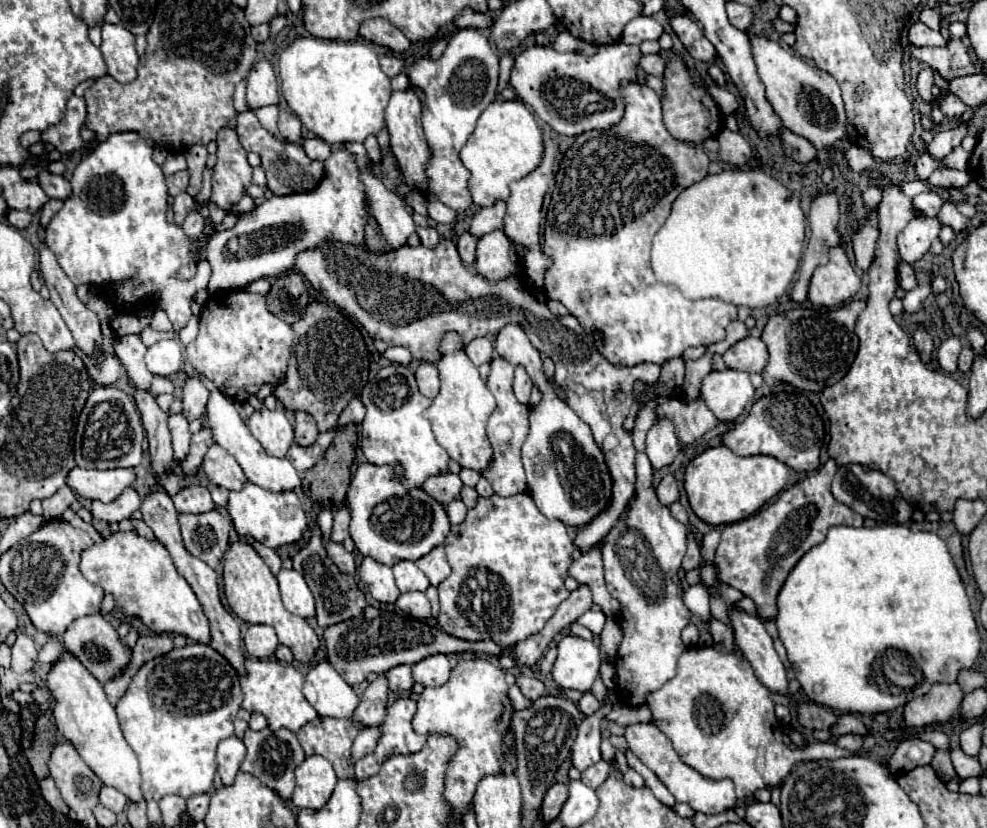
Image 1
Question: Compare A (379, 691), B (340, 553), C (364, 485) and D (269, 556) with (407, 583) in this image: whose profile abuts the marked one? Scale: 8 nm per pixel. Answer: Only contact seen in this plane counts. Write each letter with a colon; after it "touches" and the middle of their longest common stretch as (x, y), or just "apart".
A: apart
B: apart
C: touches (403, 560)
D: apart

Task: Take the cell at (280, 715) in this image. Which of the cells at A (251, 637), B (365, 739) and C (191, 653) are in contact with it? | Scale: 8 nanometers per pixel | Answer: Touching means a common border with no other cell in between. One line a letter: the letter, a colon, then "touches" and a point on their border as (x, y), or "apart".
A: touches (260, 658)
B: apart
C: touches (241, 692)

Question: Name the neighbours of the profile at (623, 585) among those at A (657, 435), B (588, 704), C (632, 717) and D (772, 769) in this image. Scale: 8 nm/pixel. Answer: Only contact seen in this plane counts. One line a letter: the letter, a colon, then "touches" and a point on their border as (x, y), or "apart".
A: touches (649, 461)
B: apart
C: touches (631, 706)
D: touches (668, 680)

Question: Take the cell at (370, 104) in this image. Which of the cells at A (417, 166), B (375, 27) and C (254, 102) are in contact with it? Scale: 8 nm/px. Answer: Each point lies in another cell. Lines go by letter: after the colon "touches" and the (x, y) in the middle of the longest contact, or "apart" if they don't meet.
A: touches (385, 108)
B: touches (365, 40)
C: touches (279, 82)

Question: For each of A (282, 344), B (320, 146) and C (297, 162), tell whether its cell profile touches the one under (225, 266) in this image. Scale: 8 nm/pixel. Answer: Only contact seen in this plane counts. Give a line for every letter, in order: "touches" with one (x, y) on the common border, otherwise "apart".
A: touches (227, 290)
B: touches (329, 155)
C: touches (307, 191)

